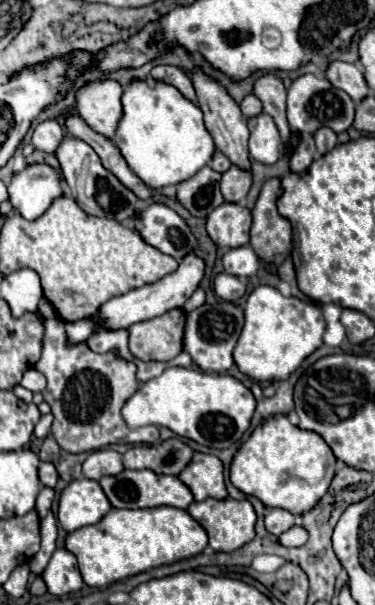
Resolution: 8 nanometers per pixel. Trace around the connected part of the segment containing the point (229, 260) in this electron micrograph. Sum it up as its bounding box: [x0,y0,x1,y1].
[222,246,260,278]

